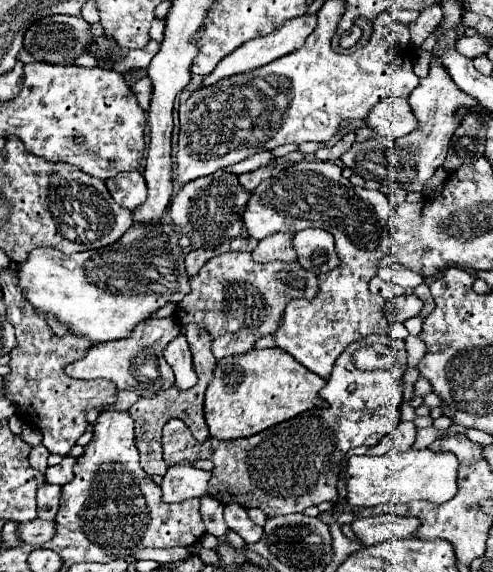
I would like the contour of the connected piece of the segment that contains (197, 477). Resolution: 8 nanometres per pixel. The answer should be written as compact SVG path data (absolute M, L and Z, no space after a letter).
M191 462L171 464L161 482L163 502L183 502L189 498L205 496L209 478L211 472L199 470Z

